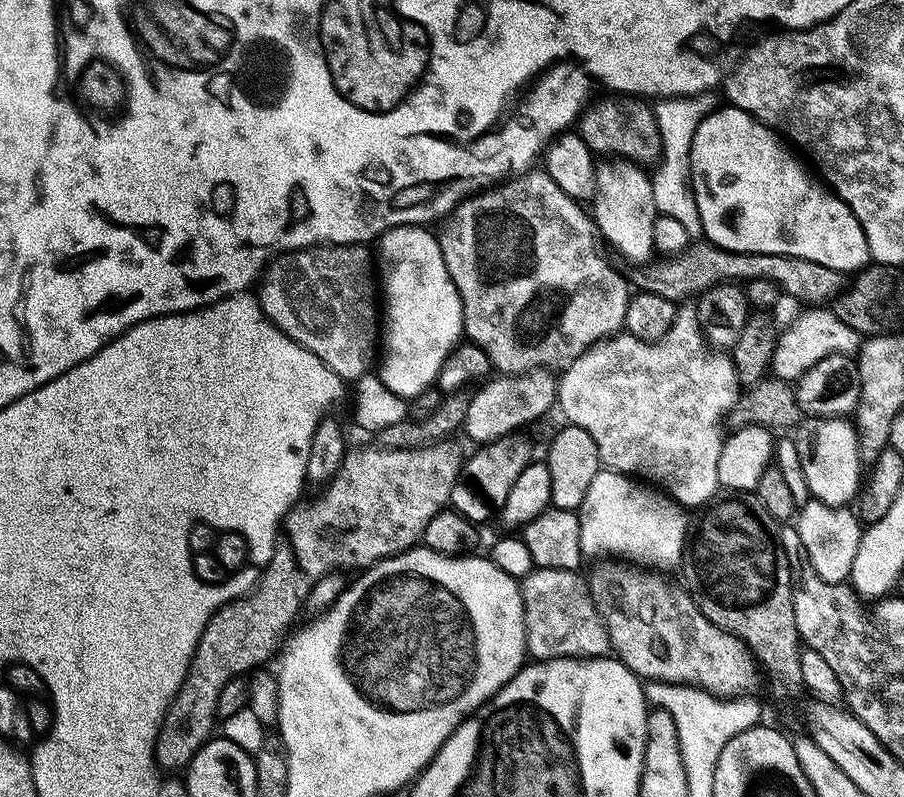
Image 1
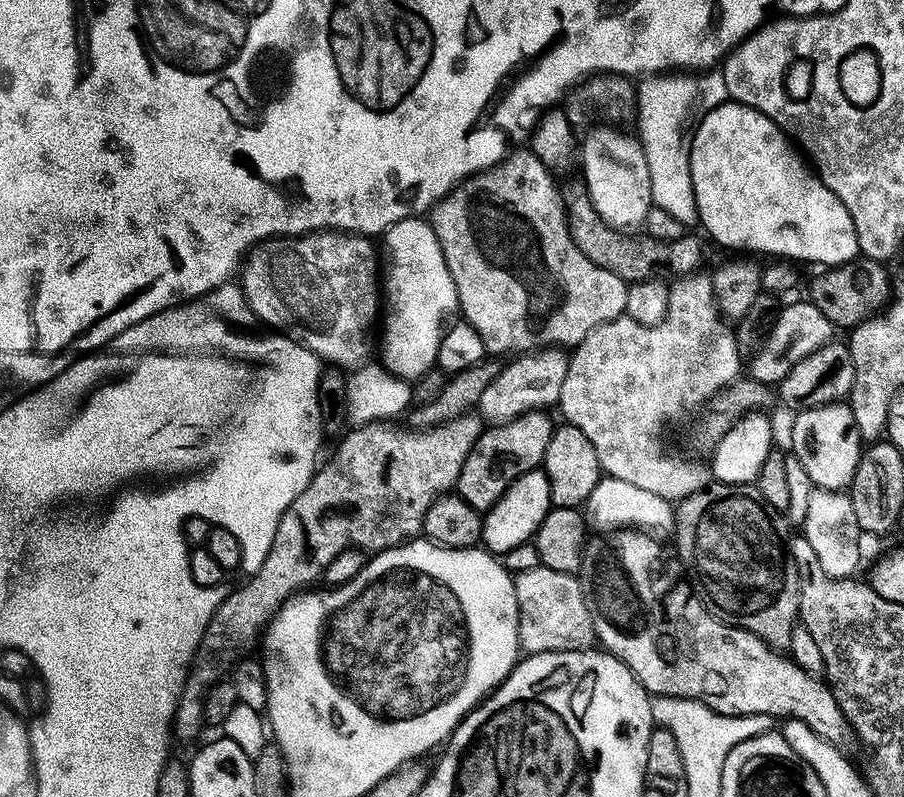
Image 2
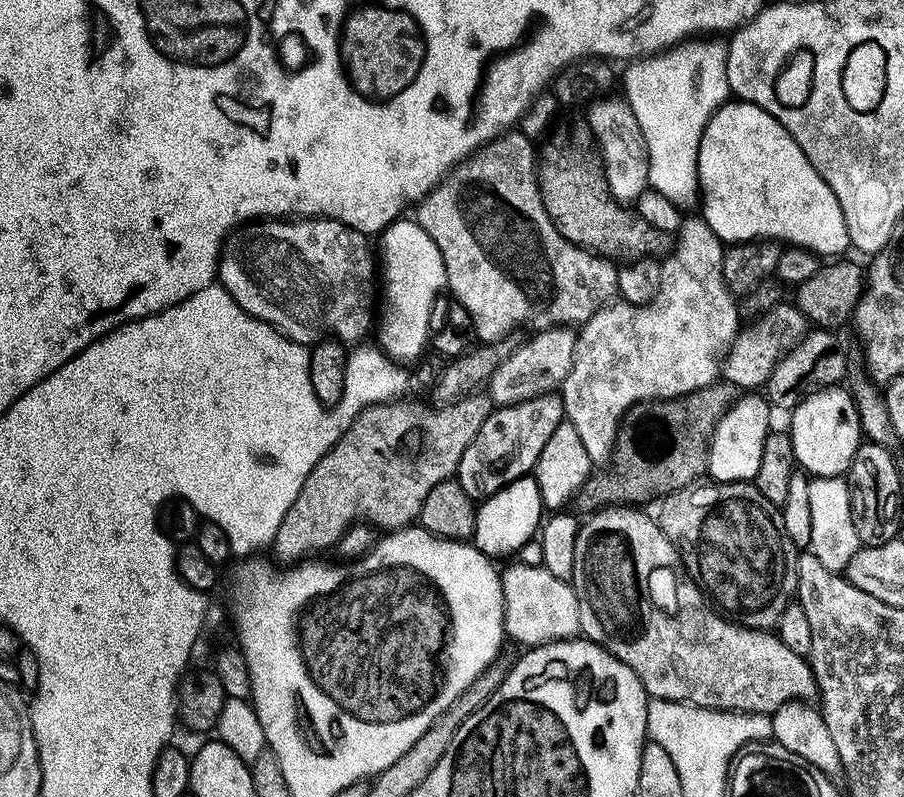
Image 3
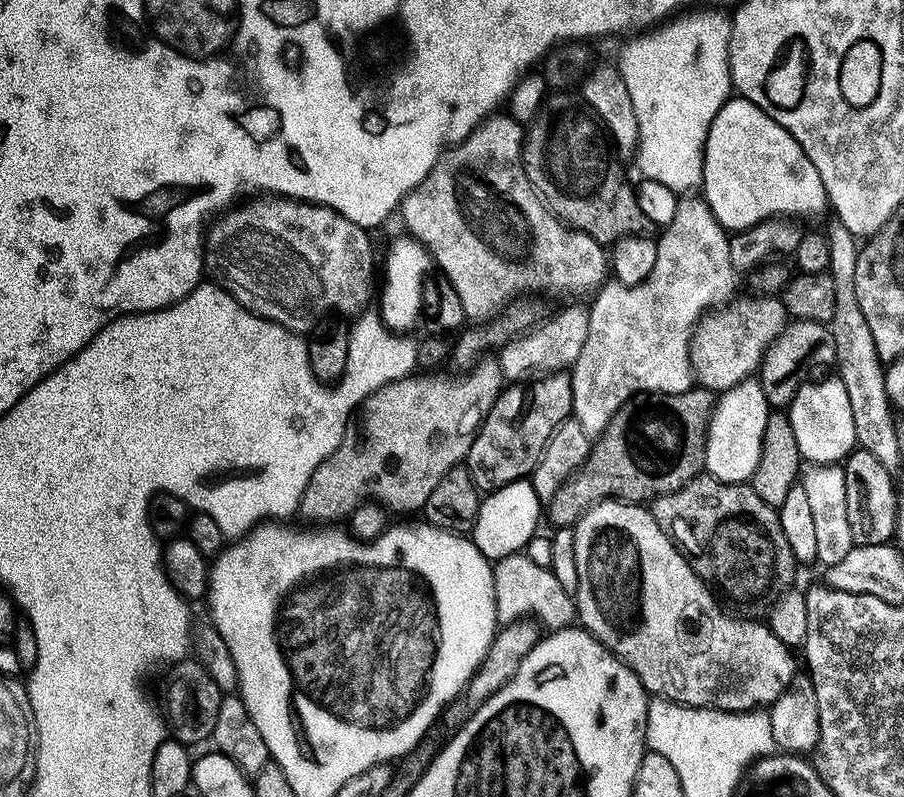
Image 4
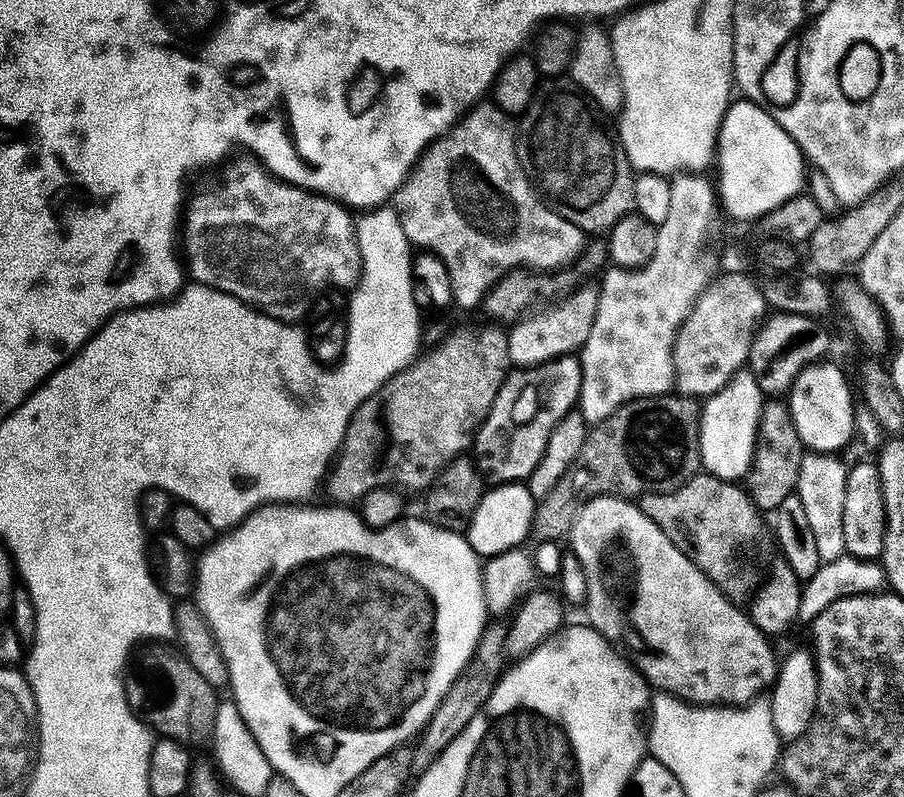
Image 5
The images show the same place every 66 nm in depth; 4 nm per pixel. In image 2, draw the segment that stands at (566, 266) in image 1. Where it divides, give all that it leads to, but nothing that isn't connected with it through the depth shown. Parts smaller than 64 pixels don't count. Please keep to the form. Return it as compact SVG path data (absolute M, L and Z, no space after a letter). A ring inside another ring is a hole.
M509 151L508 155L503 160L499 160L493 168L487 168L484 172L476 172L462 183L457 184L430 210L430 223L434 234L437 235L438 244L442 246L442 254L446 258L450 278L454 278L459 311L463 319L467 320L470 326L474 326L474 330L478 330L478 338L482 338L485 353L496 358L504 358L509 354L535 352L541 348L553 346L561 350L571 350L582 342L582 338L586 338L586 334L590 334L590 330L594 330L600 324L605 324L608 320L617 320L619 316L625 315L624 307L628 293L628 284L625 280L618 278L618 274L611 272L603 263L595 264L592 261L595 259L589 253L580 250L575 244L572 230L569 227L570 216L567 211L564 213L564 200L560 197L555 182L552 181L553 173L531 151L516 151Z

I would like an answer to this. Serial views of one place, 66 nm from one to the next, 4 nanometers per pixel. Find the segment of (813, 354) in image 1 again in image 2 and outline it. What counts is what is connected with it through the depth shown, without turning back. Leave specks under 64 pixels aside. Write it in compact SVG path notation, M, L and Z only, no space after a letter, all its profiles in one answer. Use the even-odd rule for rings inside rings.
M807 299L796 300L793 304L785 303L778 312L768 335L760 341L759 348L750 356L751 379L769 386L779 386L782 378L786 378L786 374L790 374L792 367L802 362L802 358L814 354L814 350L822 346L833 343L832 335L834 329L830 318L826 318L826 314L818 310L818 306L814 306Z

